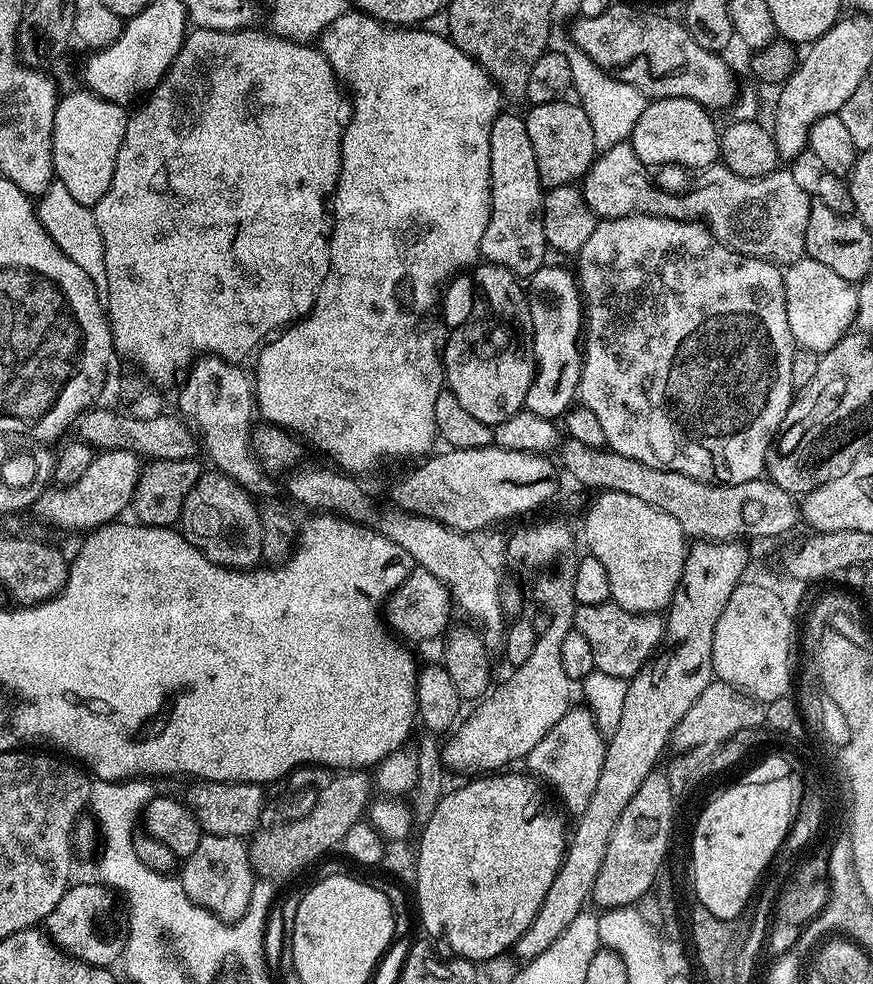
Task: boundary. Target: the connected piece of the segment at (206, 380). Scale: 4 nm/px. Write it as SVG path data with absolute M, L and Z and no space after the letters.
M200 356L196 360L178 392L177 411L198 431L202 450L217 471L242 485L254 498L274 497L278 492L275 479L259 466L259 461L250 451L254 428L252 412L254 416L256 403L249 375L247 378L239 365L218 356Z

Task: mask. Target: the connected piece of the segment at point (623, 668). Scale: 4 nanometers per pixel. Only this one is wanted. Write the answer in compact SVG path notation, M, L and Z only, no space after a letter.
M611 602L598 606L579 605L574 613L574 628L585 635L586 642L590 642L596 671L627 681L646 667L666 640L666 620L663 615L622 610L622 606Z

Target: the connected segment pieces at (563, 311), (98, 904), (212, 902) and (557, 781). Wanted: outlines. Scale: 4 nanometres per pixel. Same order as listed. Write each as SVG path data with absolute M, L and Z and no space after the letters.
M552 262L545 263L543 268L527 277L526 291L532 319L536 378L526 394L524 408L547 420L556 420L578 400L586 309L577 277L564 268L555 268Z
M73 883L58 898L58 906L50 910L46 921L46 935L57 948L66 956L74 960L81 960L84 964L99 964L112 966L112 963L120 956L120 951L126 948L126 928L120 924L92 924L99 916L108 916L116 920L120 912L112 908L116 904L117 897L113 889L99 883L76 884Z
M201 835L194 854L183 861L178 872L180 885L195 904L201 904L213 916L225 922L241 920L252 901L254 869L249 847L239 836Z
M573 706L552 727L550 734L546 734L546 738L542 738L542 742L538 742L534 750L530 750L526 757L526 765L528 764L529 768L527 771L537 781L545 780L556 791L556 796L564 803L566 811L578 814L586 810L586 806L590 806L590 797L598 787L605 747L605 733L596 725L592 712L586 706Z

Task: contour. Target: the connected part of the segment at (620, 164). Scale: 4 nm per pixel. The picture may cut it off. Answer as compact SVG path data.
M631 143L615 144L601 151L582 181L584 202L600 218L618 216L664 216L667 220L691 218L703 222L719 244L743 256L757 256L787 266L804 256L806 222L814 200L788 172L777 170L762 178L742 178L723 166L703 173L704 184L685 196L659 192L641 167Z

